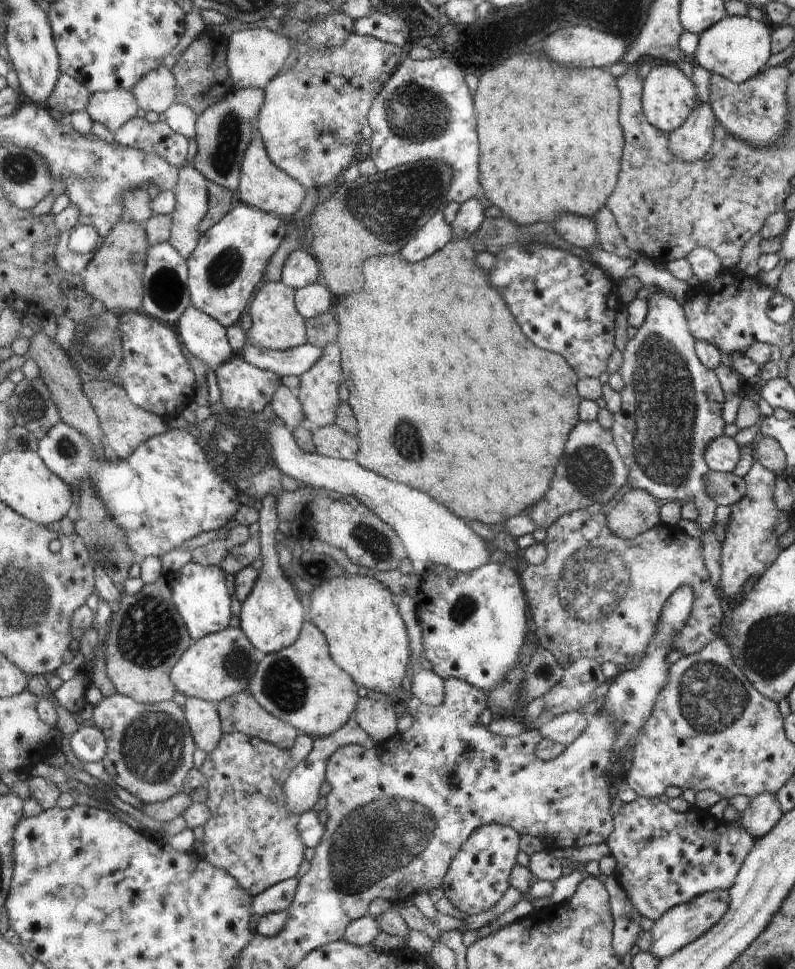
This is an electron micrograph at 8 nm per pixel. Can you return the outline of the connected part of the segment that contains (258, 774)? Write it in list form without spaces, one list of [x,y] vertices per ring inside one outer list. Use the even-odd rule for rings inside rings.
[[[232,732],[232,734],[225,734],[225,738],[222,740],[221,746],[215,752],[207,753],[205,762],[203,763],[201,770],[206,774],[208,778],[208,790],[210,790],[211,796],[208,797],[208,805],[214,810],[213,817],[210,820],[209,825],[205,827],[205,839],[203,840],[204,848],[206,849],[206,857],[209,862],[212,862],[214,866],[230,872],[234,876],[234,879],[240,884],[242,890],[246,890],[252,896],[257,896],[260,892],[264,892],[268,888],[283,882],[284,880],[296,877],[300,865],[305,860],[304,851],[305,846],[298,836],[297,823],[300,821],[299,816],[292,814],[288,808],[288,804],[285,802],[284,785],[289,779],[289,775],[297,764],[292,760],[292,756],[288,750],[284,750],[281,747],[274,745],[273,743],[262,741],[260,738],[252,738],[242,732]]]

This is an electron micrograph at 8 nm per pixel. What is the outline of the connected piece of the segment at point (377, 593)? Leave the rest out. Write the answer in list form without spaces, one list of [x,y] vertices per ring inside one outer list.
[[[348,575],[334,576],[324,580],[311,594],[310,619],[325,634],[329,642],[329,654],[333,662],[346,674],[352,676],[365,692],[387,696],[398,690],[402,678],[406,676],[410,660],[410,642],[406,634],[406,624],[402,622],[396,606],[392,604],[392,594],[372,576]]]

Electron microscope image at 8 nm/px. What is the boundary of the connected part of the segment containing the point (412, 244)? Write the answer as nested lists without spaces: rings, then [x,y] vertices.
[[[440,212],[418,230],[416,236],[409,241],[406,250],[400,252],[400,256],[408,262],[418,262],[422,258],[432,256],[436,250],[441,250],[453,240],[453,228]]]

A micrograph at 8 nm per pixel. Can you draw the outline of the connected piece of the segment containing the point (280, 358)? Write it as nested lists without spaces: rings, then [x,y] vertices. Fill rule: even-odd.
[[[247,343],[240,354],[243,360],[259,370],[271,371],[278,377],[305,374],[322,356],[322,348],[306,343],[296,349],[262,350],[262,348]]]

